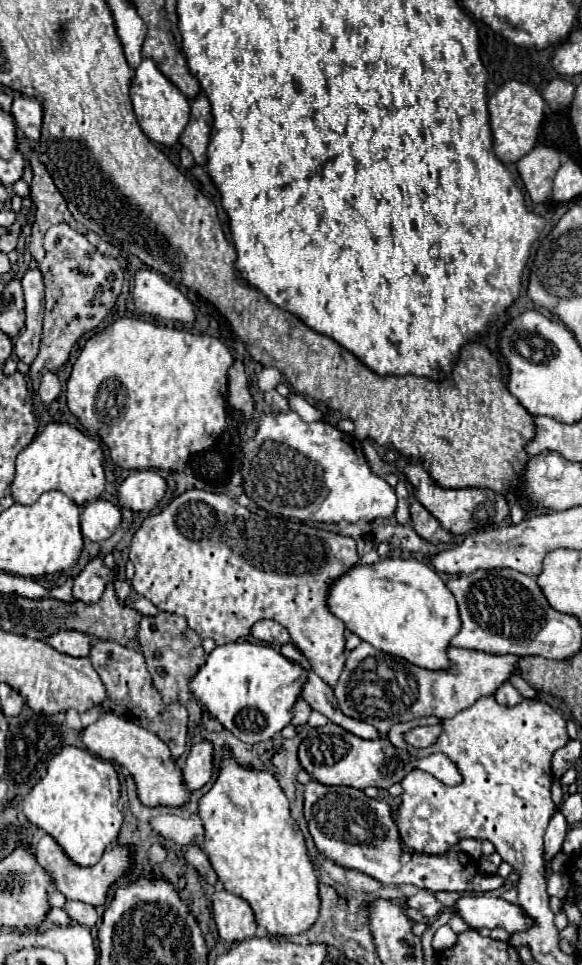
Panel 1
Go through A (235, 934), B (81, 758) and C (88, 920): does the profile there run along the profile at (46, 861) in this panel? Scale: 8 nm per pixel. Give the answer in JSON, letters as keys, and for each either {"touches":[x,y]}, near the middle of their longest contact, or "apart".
{"A":"apart","B":{"touches":[68,856]},"C":{"touches":[83,902]}}

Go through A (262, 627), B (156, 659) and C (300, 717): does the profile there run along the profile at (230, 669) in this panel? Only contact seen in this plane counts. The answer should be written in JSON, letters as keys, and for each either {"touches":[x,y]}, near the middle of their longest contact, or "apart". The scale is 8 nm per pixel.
{"A":{"touches":[270,645]},"B":{"touches":[192,693]},"C":{"touches":[293,710]}}

